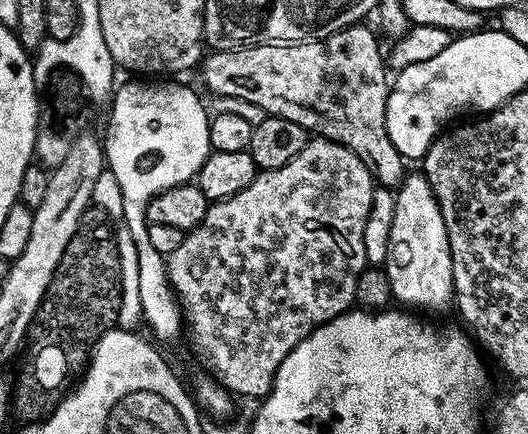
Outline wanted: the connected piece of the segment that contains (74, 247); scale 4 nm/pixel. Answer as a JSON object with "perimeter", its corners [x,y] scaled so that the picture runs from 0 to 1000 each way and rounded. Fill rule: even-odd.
{"perimeter":[[[169,477],[157,491],[153,514],[116,588],[116,606],[100,634],[74,703],[74,728],[66,733],[55,767],[81,786],[98,776],[112,795],[144,786],[150,795],[178,797],[193,767],[220,756],[225,710],[233,696],[233,636],[225,613],[225,569],[206,521],[199,484]]]}

